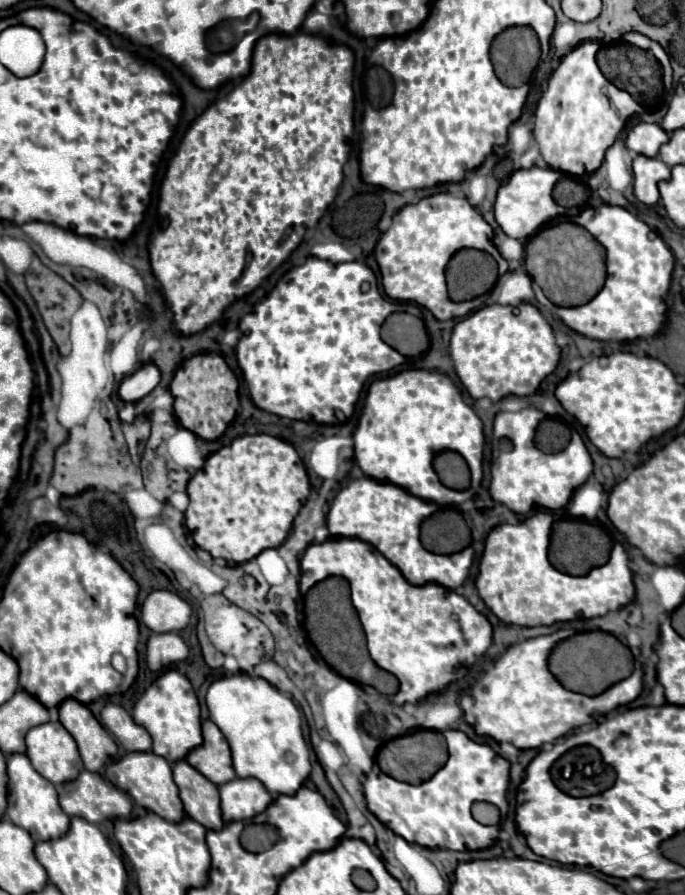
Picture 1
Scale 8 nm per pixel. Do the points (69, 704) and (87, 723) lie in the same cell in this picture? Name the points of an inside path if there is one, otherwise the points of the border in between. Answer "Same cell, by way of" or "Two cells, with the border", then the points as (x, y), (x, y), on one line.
Same cell, by way of (77, 715)

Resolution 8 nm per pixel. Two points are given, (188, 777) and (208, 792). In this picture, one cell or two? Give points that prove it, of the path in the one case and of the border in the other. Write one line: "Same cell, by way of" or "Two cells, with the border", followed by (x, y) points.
Same cell, by way of (194, 786)

